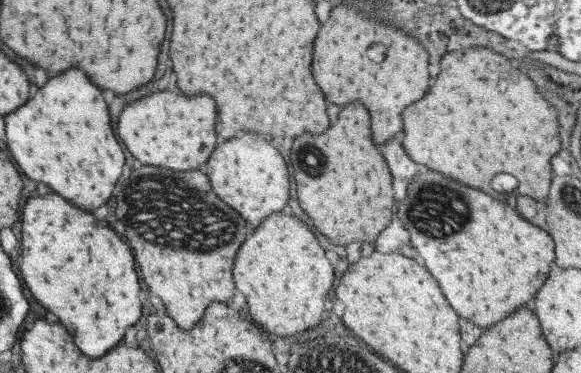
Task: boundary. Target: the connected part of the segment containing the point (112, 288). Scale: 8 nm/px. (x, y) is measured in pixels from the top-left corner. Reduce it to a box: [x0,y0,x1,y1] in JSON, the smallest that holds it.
[20,193,142,357]

